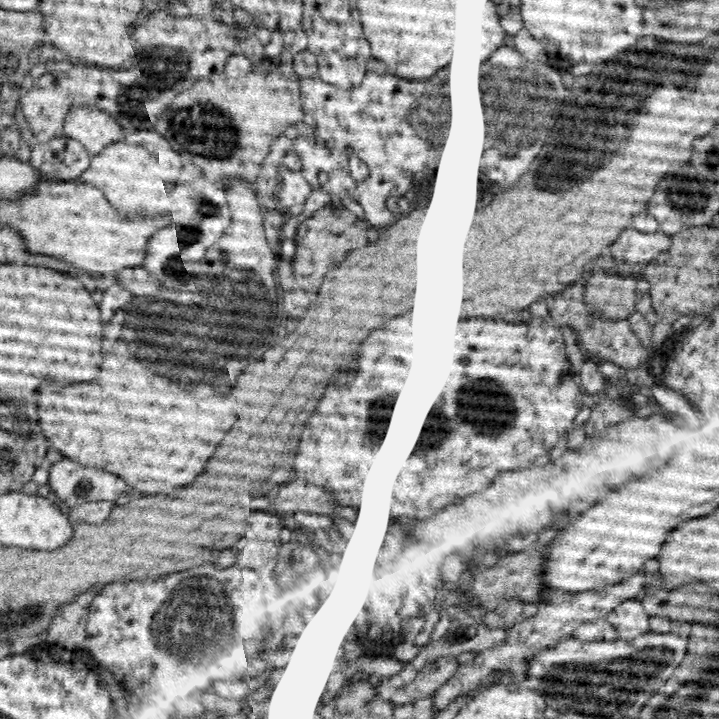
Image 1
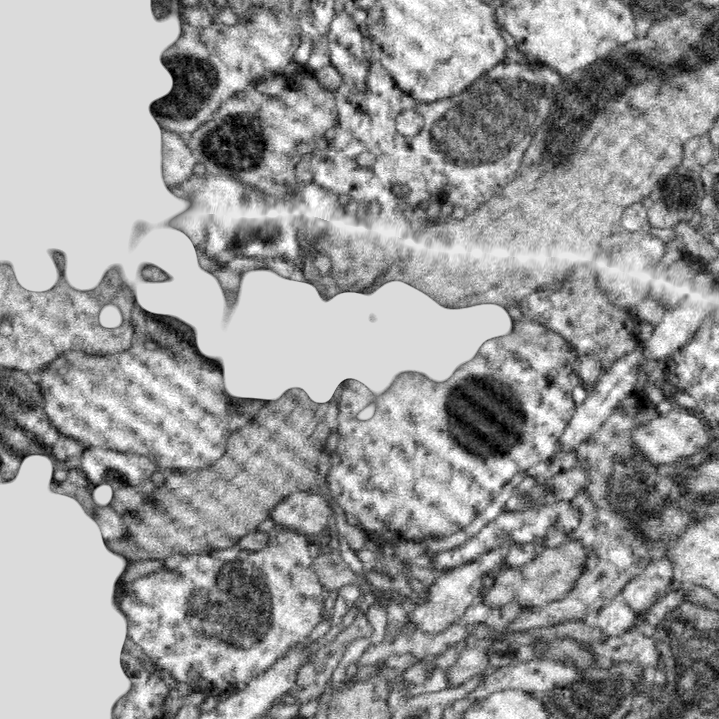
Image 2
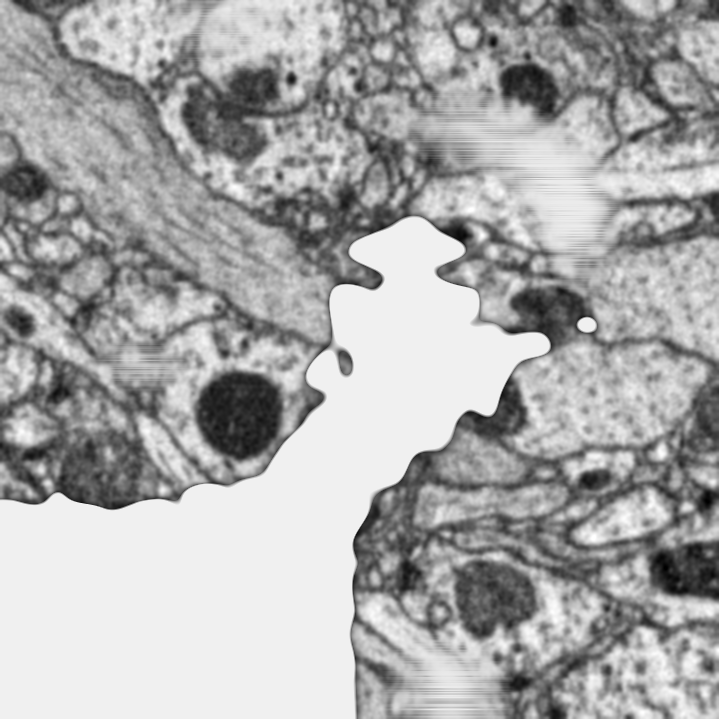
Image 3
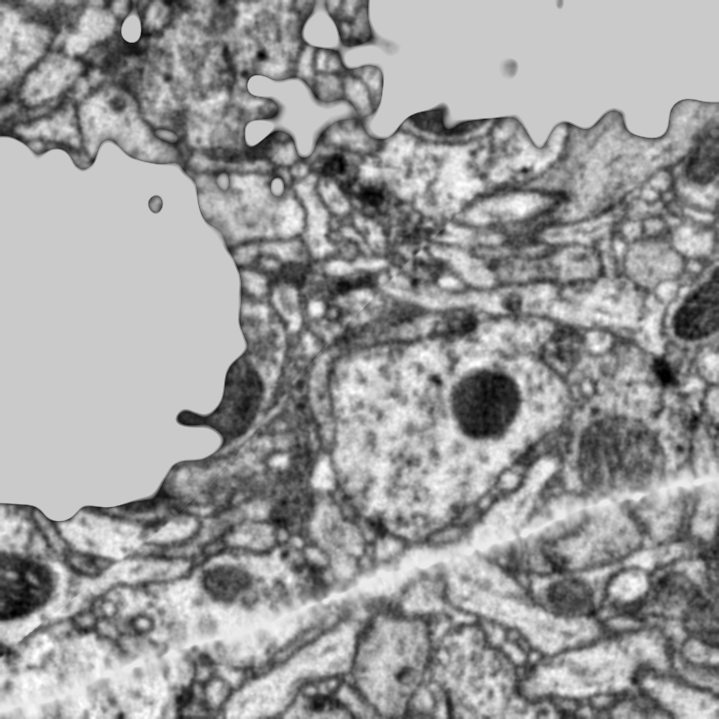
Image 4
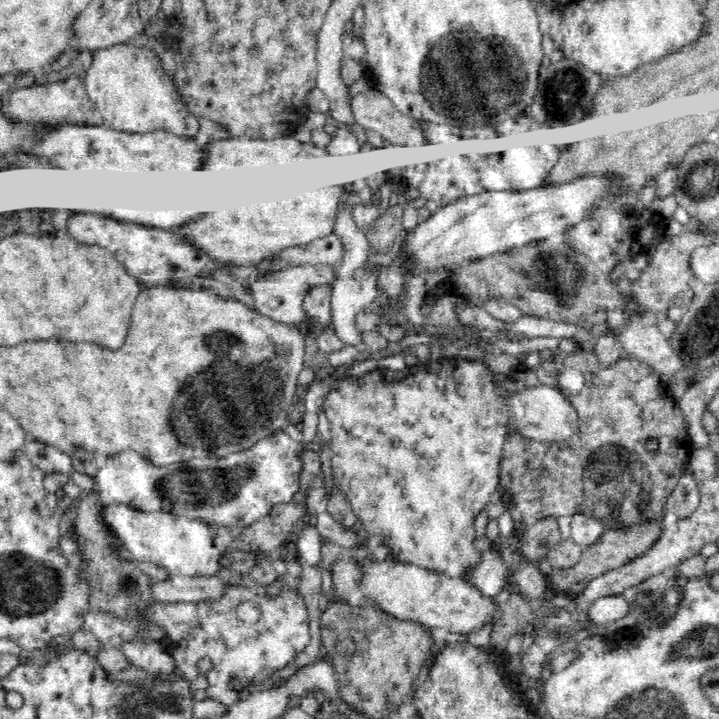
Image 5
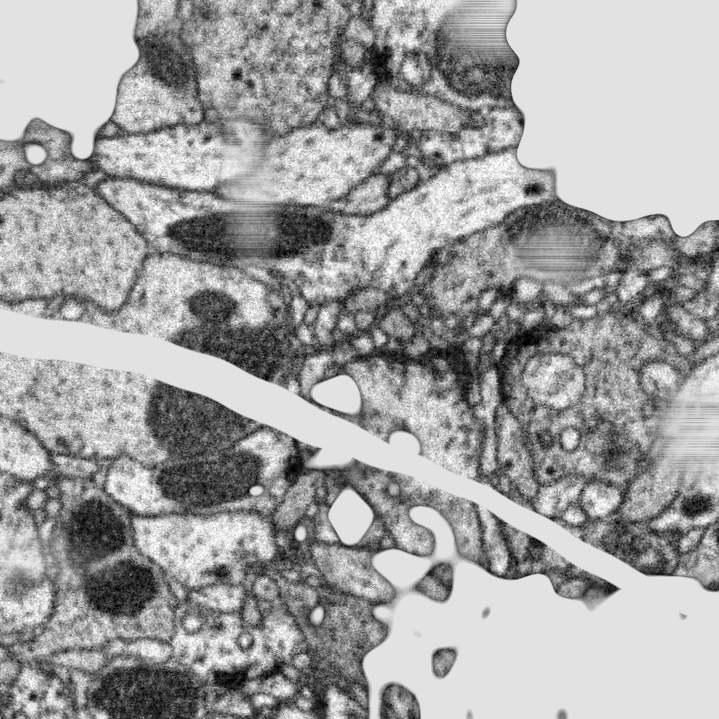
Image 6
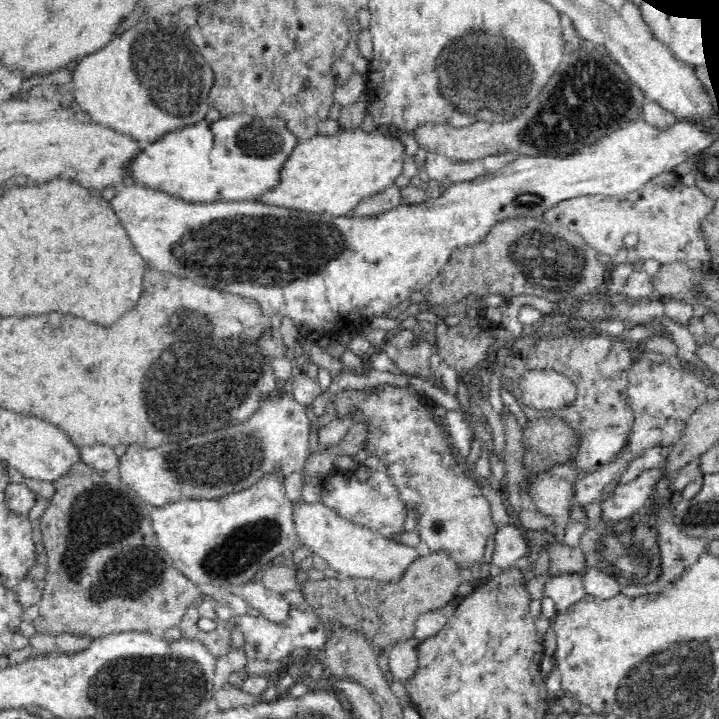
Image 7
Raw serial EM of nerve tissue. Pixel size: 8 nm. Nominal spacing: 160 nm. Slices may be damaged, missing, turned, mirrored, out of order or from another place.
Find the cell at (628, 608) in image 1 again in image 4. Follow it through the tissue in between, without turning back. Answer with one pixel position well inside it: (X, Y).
(626, 587)

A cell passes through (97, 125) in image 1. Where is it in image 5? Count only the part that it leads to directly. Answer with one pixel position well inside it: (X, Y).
(65, 104)

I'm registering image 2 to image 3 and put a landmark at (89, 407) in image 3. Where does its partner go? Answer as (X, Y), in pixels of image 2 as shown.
(637, 408)

